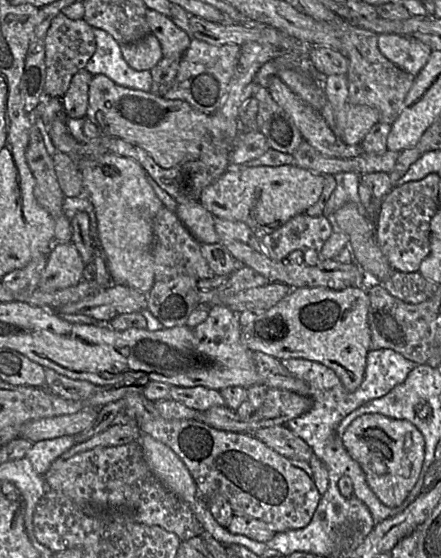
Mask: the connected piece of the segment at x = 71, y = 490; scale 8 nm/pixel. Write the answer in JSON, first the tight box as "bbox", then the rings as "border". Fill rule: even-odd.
{"bbox":[42,442,203,541],"border":[[[137,442],[121,446],[95,447],[68,459],[57,458],[42,476],[47,489],[70,499],[86,516],[103,521],[127,521],[149,526],[159,526],[176,534],[181,541],[201,536],[203,531],[190,506],[167,489],[151,472]]]}

